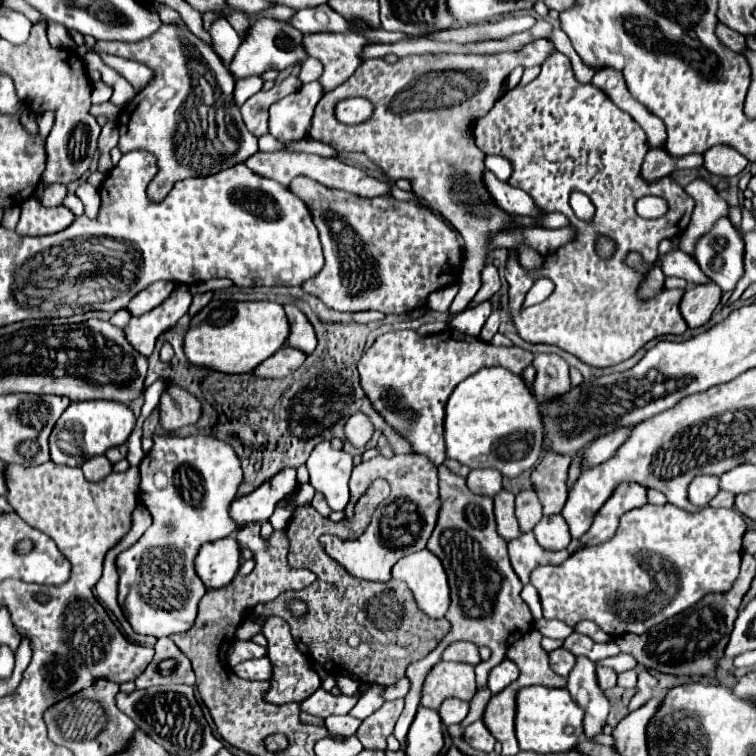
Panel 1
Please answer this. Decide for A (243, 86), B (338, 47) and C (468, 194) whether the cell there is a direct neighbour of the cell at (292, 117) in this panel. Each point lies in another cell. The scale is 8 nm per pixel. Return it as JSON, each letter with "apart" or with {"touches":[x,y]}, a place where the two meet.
{"A":"apart","B":{"touches":[321,85]},"C":{"touches":[314,113]}}

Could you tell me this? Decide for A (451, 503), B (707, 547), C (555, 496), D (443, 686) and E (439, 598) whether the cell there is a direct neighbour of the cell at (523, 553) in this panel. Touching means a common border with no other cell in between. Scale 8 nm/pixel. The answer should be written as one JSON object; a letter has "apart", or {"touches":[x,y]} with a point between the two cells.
{"A":{"touches":[512,566]},"B":{"touches":[546,564]},"C":"apart","D":"apart","E":"apart"}

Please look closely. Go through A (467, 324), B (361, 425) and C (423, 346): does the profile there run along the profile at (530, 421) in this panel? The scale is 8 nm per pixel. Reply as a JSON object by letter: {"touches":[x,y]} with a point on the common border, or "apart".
{"A":"apart","B":"apart","C":{"touches":[454,389]}}

